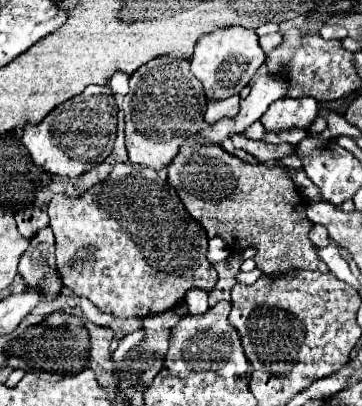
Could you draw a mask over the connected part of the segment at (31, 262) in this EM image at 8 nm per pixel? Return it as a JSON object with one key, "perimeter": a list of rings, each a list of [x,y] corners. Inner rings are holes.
{"perimeter":[[[50,227],[40,229],[26,253],[20,259],[18,273],[24,277],[26,285],[30,289],[38,289],[44,297],[56,299],[62,291],[62,281],[56,271],[56,259],[54,259],[54,235]]]}

